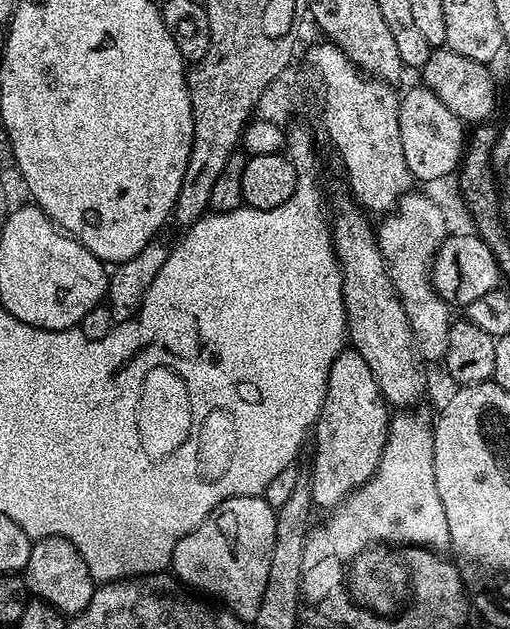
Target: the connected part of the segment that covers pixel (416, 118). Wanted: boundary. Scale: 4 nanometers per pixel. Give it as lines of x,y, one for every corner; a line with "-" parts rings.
416,85
407,96
404,94
400,98
399,124
401,150
405,153
412,180
435,183
446,175
456,174
459,160
463,157
465,124
429,88

